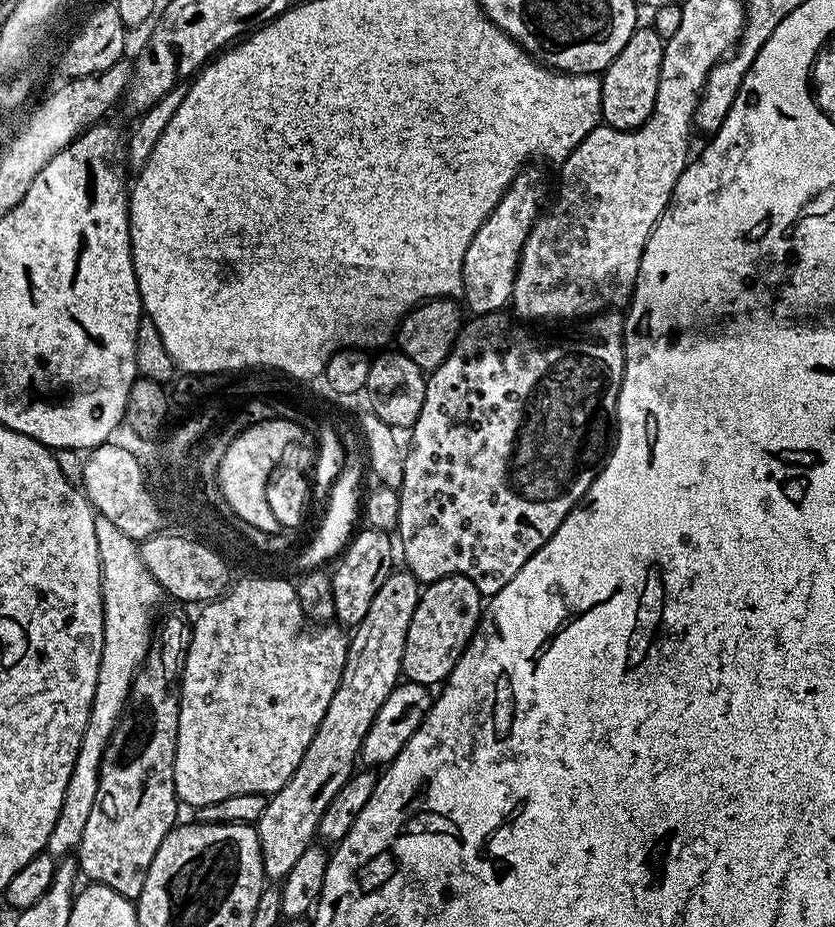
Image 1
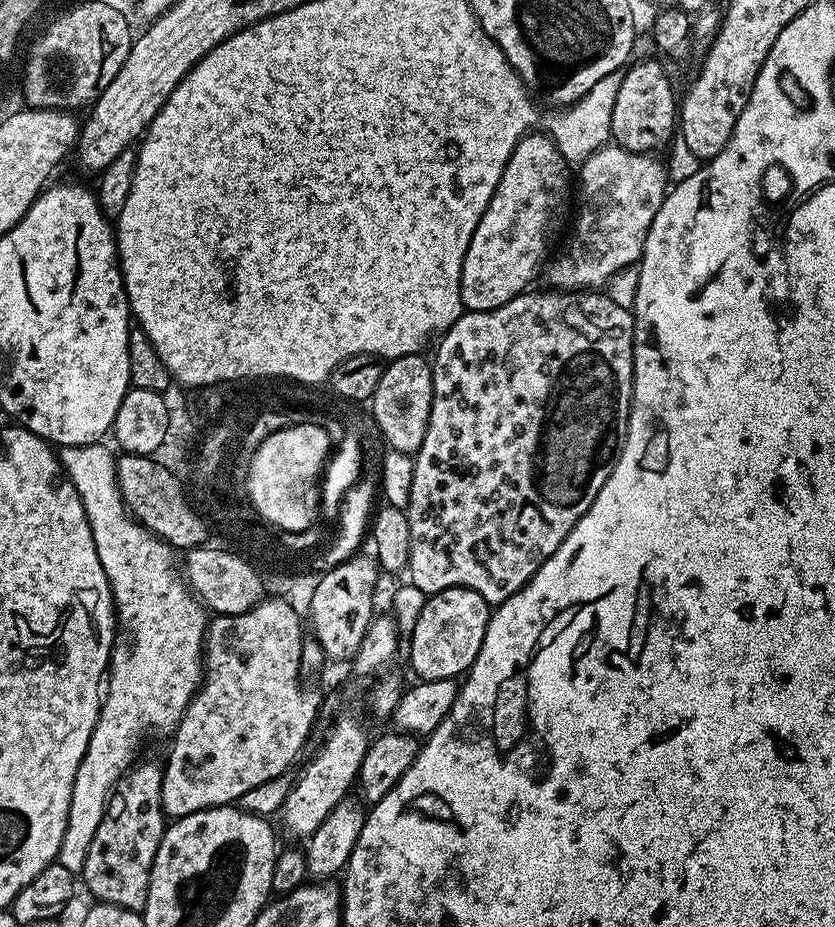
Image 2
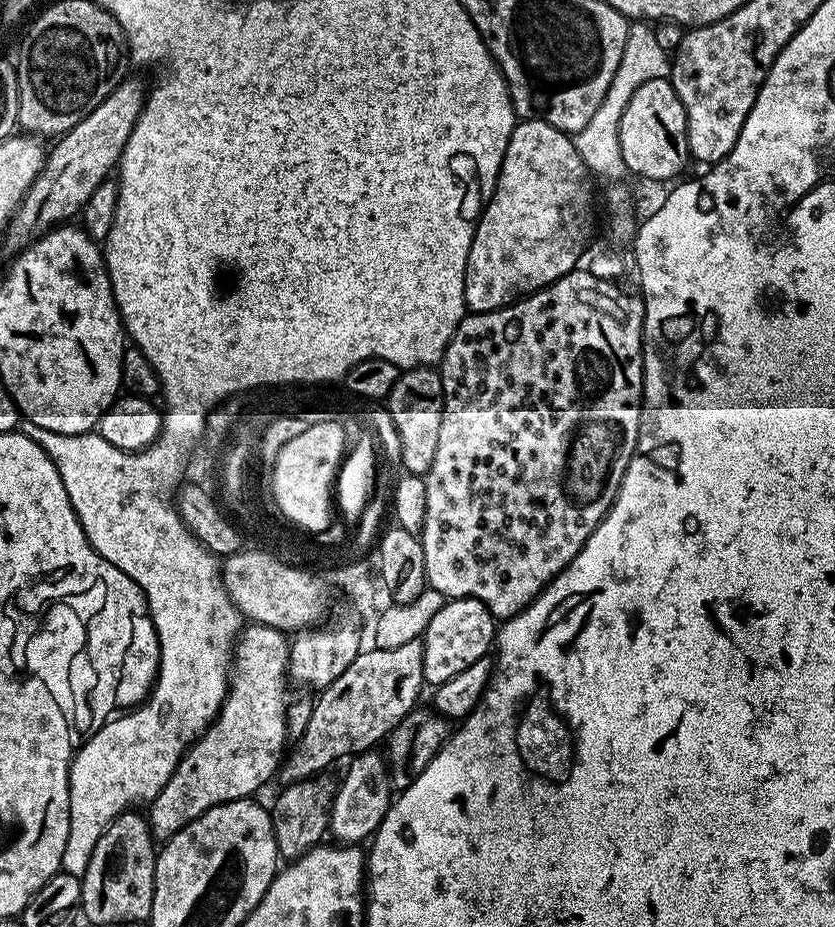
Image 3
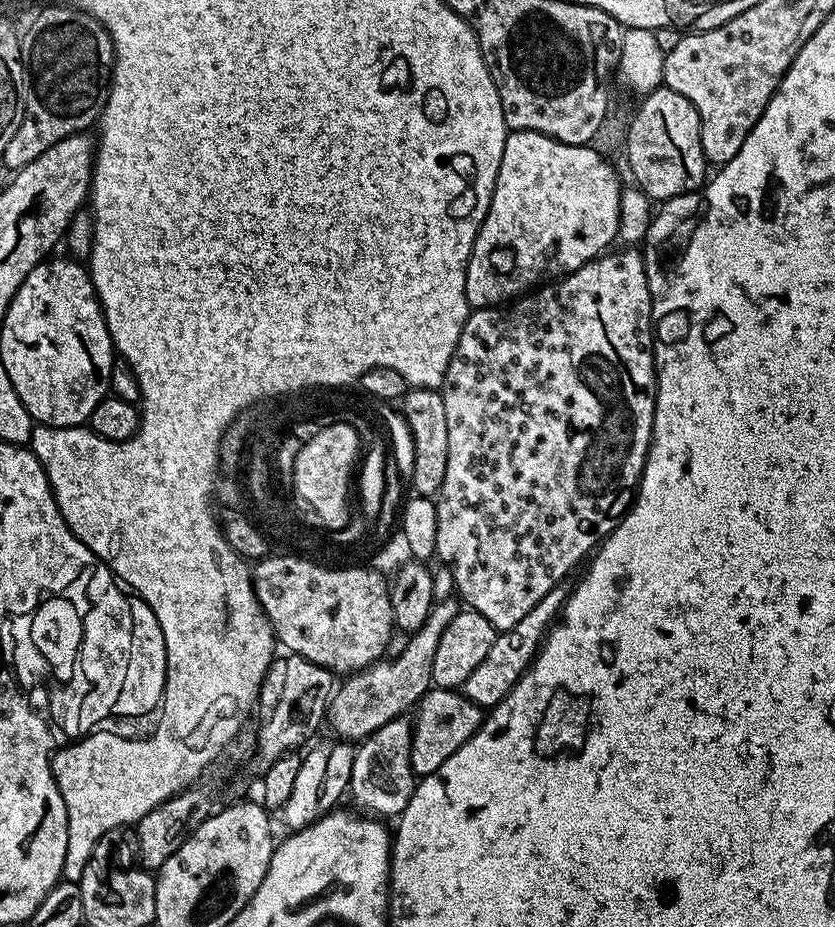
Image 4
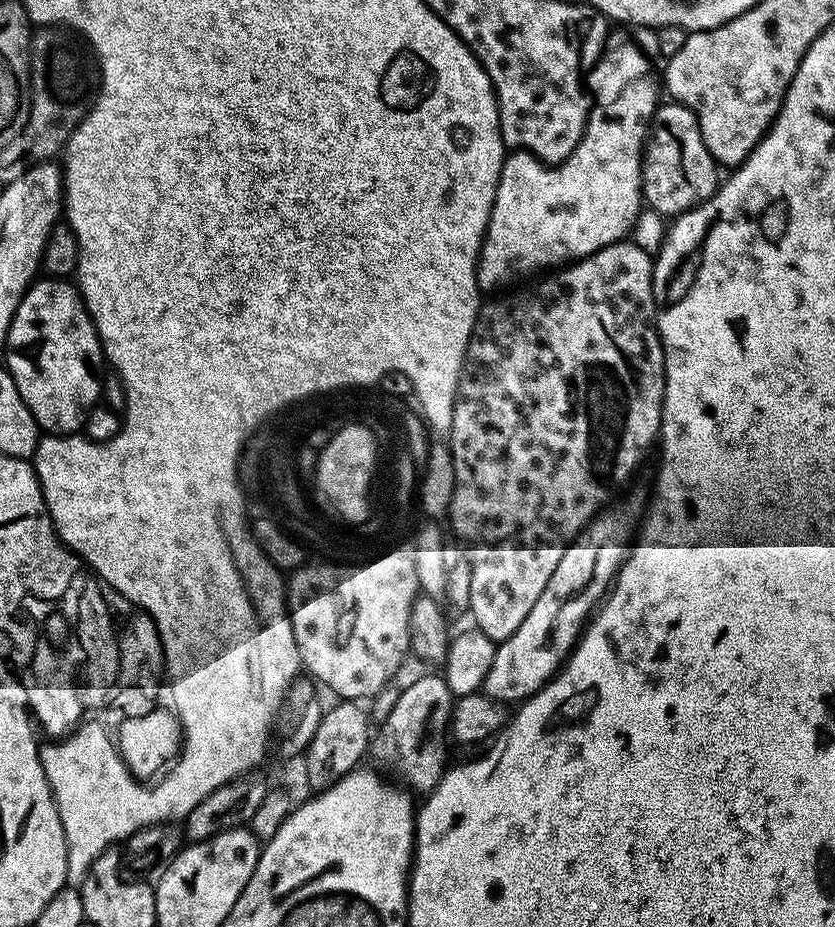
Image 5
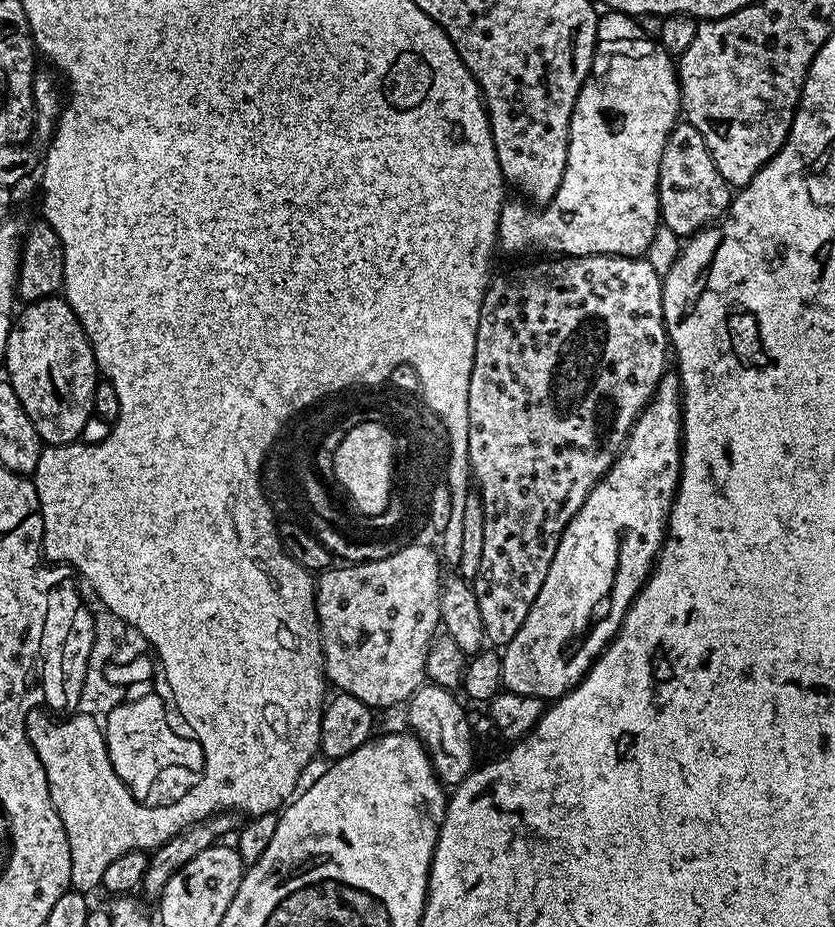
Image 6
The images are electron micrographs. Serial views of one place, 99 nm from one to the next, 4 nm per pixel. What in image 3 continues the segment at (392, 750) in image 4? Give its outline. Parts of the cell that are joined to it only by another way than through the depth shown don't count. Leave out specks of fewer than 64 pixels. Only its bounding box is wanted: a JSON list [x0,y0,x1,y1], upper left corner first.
[328,750,390,846]

